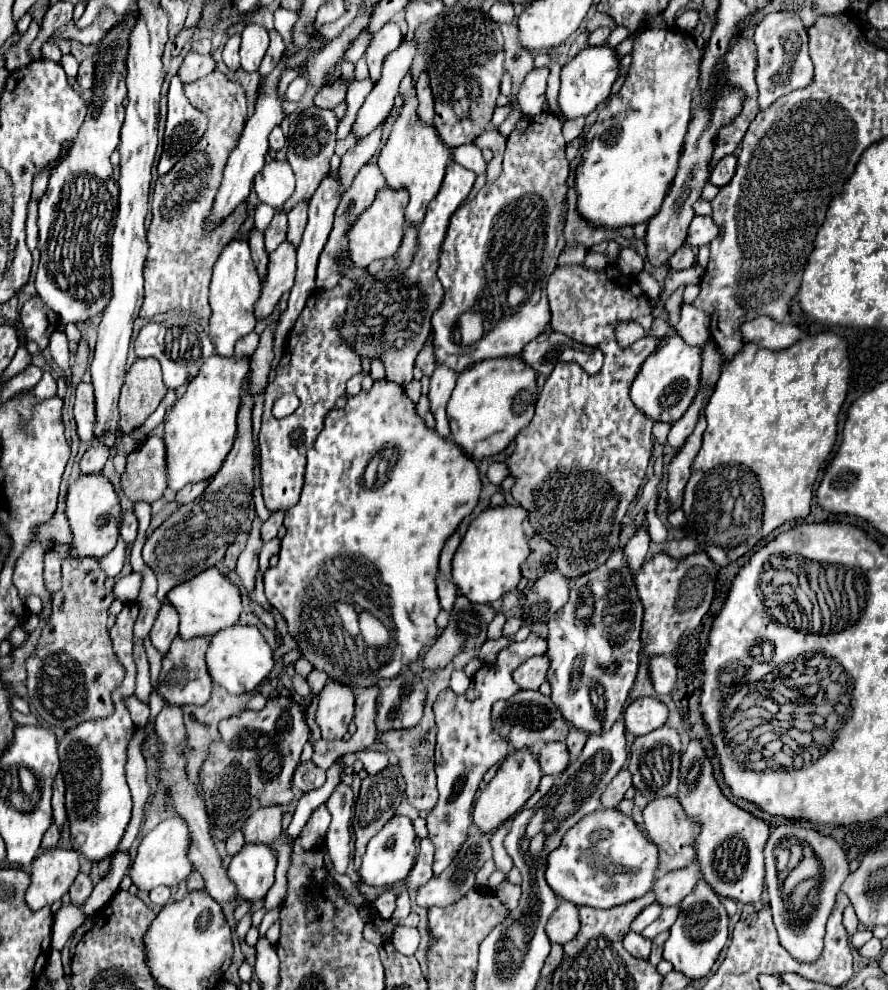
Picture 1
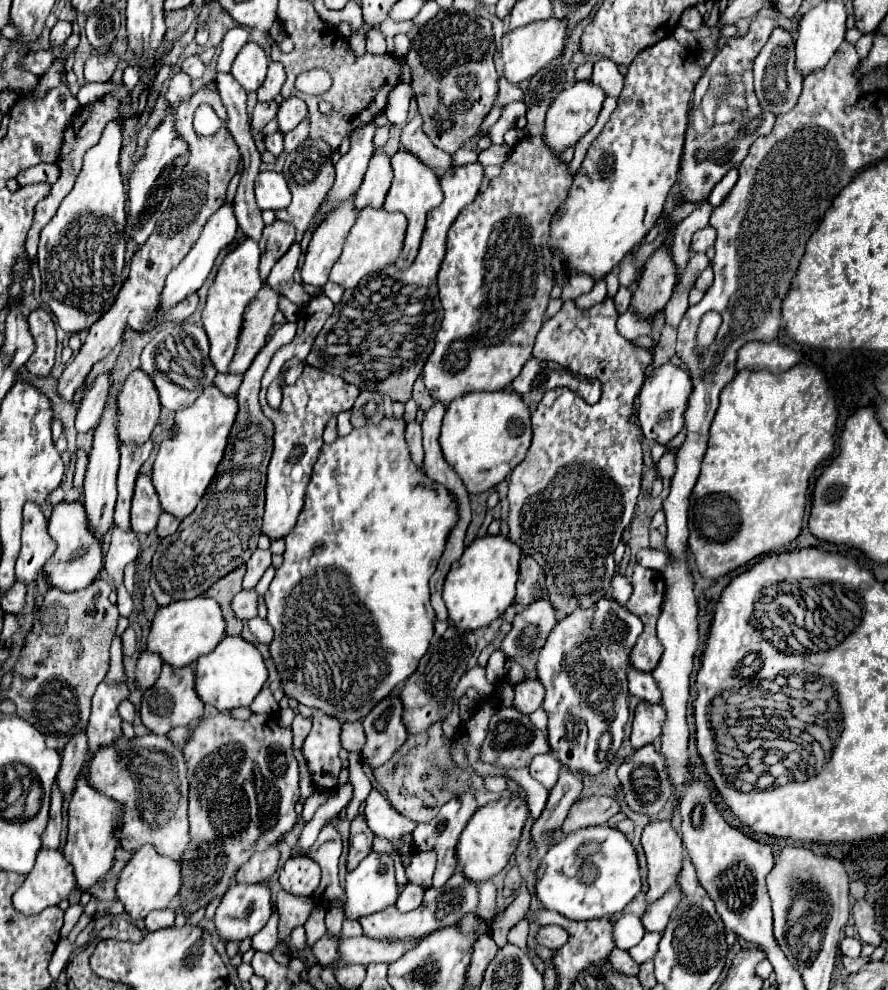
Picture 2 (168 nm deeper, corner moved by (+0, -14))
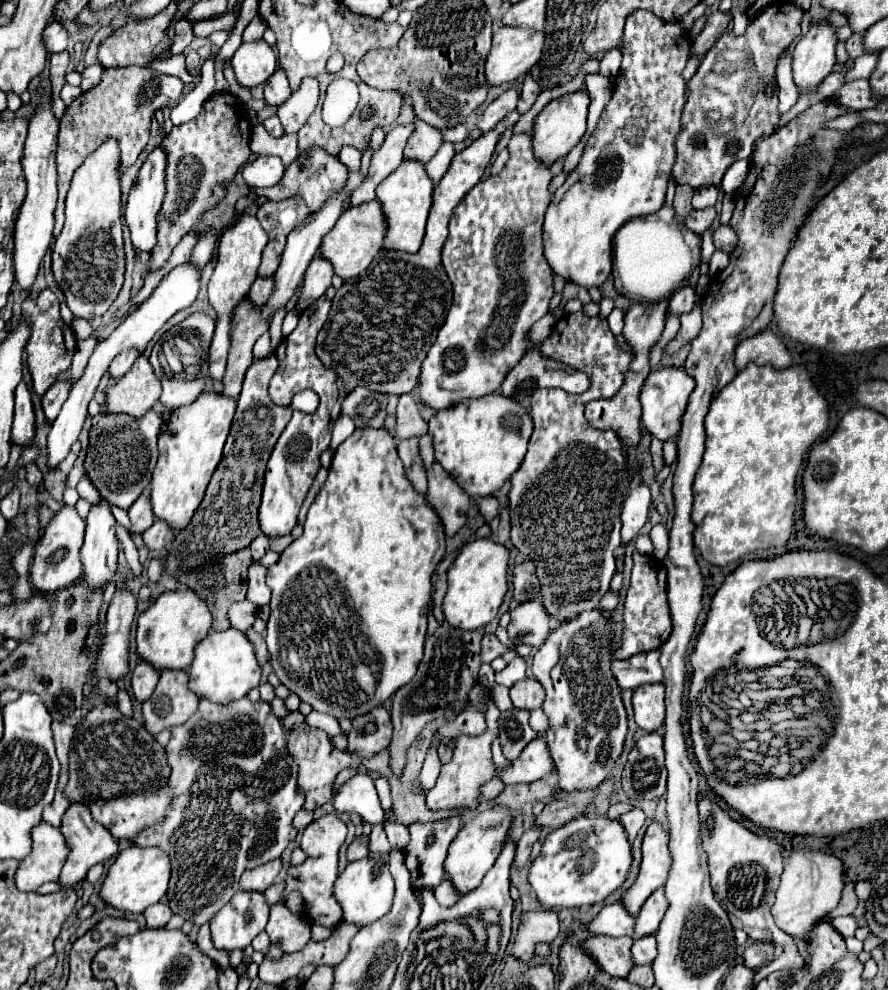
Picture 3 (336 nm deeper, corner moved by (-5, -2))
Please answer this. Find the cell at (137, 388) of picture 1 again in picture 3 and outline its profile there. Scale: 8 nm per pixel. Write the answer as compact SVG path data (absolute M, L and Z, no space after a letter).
M139 356L131 370L107 390L107 410L113 414L143 416L161 396L161 384L145 356Z

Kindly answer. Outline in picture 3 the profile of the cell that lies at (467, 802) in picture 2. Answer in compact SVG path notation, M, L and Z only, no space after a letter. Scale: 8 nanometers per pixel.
M455 816L455 818L441 820L441 822L429 822L429 824L415 822L409 826L411 838L409 838L409 848L405 848L403 856L405 856L405 866L411 874L411 888L413 888L415 896L421 890L433 890L437 884L441 884L441 880L445 876L443 862L447 858L447 848L453 842L453 838L457 836L459 824L461 824L461 820Z

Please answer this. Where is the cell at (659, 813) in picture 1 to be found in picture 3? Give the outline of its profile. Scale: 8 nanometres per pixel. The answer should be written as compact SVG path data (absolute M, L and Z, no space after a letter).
M651 822L645 838L643 838L643 858L641 868L637 874L637 880L633 886L621 896L621 902L625 910L631 912L631 916L637 916L645 900L665 884L669 868L671 868L671 854L669 854L669 836L665 828L659 822Z

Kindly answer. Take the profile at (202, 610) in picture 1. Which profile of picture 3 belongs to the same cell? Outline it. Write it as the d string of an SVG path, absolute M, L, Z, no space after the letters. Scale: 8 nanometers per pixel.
M189 588L161 594L137 620L135 648L137 656L157 670L187 670L193 662L193 648L211 628L211 612L207 604Z

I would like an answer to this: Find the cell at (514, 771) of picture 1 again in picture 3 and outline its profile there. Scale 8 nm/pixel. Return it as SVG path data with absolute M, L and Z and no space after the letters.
M497 806L497 808L489 808L485 812L475 814L475 818L471 818L459 830L459 834L453 840L453 844L449 846L449 854L445 858L445 874L447 874L449 882L453 882L457 892L461 892L461 896L481 884L487 870L495 864L495 860L503 848L503 840L509 834L509 828L511 828L509 810Z

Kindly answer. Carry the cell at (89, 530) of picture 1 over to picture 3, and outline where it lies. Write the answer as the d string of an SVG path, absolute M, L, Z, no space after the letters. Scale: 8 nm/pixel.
M63 506L55 514L55 518L51 518L51 522L45 526L43 538L35 548L35 560L31 566L31 584L35 590L49 594L49 592L69 586L71 582L75 582L81 576L79 550L83 544L83 536L85 536L85 522L81 520L81 516L77 514L75 508Z

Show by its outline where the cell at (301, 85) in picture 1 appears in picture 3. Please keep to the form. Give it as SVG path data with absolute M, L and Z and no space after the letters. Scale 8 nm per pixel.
M305 78L301 88L277 110L285 134L297 134L305 120L313 114L319 100L319 86L315 78Z

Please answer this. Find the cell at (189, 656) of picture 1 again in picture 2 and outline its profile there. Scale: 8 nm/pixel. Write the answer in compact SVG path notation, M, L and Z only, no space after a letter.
M164 664L160 678L148 692L142 696L142 708L140 718L142 724L156 734L168 734L176 726L188 726L194 724L204 716L204 702L196 696L196 672L190 666L184 668L172 668L170 664Z

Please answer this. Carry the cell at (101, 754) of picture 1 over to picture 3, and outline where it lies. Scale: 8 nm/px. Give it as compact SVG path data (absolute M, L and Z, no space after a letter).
M71 804L63 816L63 824L61 824L61 834L65 836L67 840L67 848L69 848L69 858L61 870L61 876L59 876L59 884L61 886L75 886L79 884L85 876L87 876L87 870L99 862L105 862L107 858L115 856L117 854L117 840L111 836L111 832L97 824L91 814L89 814L89 808L85 808L85 804Z

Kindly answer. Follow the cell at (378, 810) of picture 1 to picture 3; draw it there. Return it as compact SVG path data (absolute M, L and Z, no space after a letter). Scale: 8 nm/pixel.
M357 836L357 838L351 842L351 846L347 848L347 862L355 862L355 860L365 858L365 856L369 854L367 842L369 842L367 836Z

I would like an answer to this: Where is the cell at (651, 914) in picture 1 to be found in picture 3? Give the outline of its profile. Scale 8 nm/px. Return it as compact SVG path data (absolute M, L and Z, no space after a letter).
M617 902L605 906L591 922L589 932L603 936L631 936L635 928L635 918Z

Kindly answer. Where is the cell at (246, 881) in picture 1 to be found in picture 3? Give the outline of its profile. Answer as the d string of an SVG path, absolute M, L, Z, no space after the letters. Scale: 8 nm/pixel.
M239 890L211 920L211 938L219 950L245 950L265 930L269 906L261 892Z

